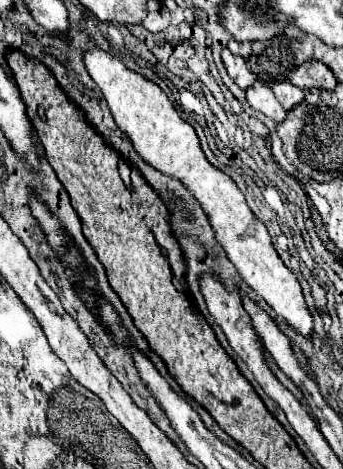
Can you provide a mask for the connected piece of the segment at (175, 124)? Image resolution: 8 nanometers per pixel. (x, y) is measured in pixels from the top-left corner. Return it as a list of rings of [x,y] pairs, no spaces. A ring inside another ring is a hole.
[[[103,49],[85,51],[83,61],[89,77],[97,83],[103,97],[107,99],[117,127],[129,135],[135,151],[155,169],[171,177],[177,177],[187,185],[187,189],[207,211],[215,237],[225,249],[229,261],[239,271],[241,279],[259,297],[263,297],[269,303],[269,307],[277,315],[281,315],[299,335],[311,339],[313,315],[305,303],[297,277],[293,275],[291,269],[285,267],[285,263],[277,255],[267,227],[249,209],[239,187],[231,181],[229,175],[225,175],[207,161],[205,153],[201,151],[195,129],[187,121],[177,117],[177,109],[173,107],[169,97],[161,91],[161,87],[141,77],[139,73],[127,69],[117,57],[105,53]]]

